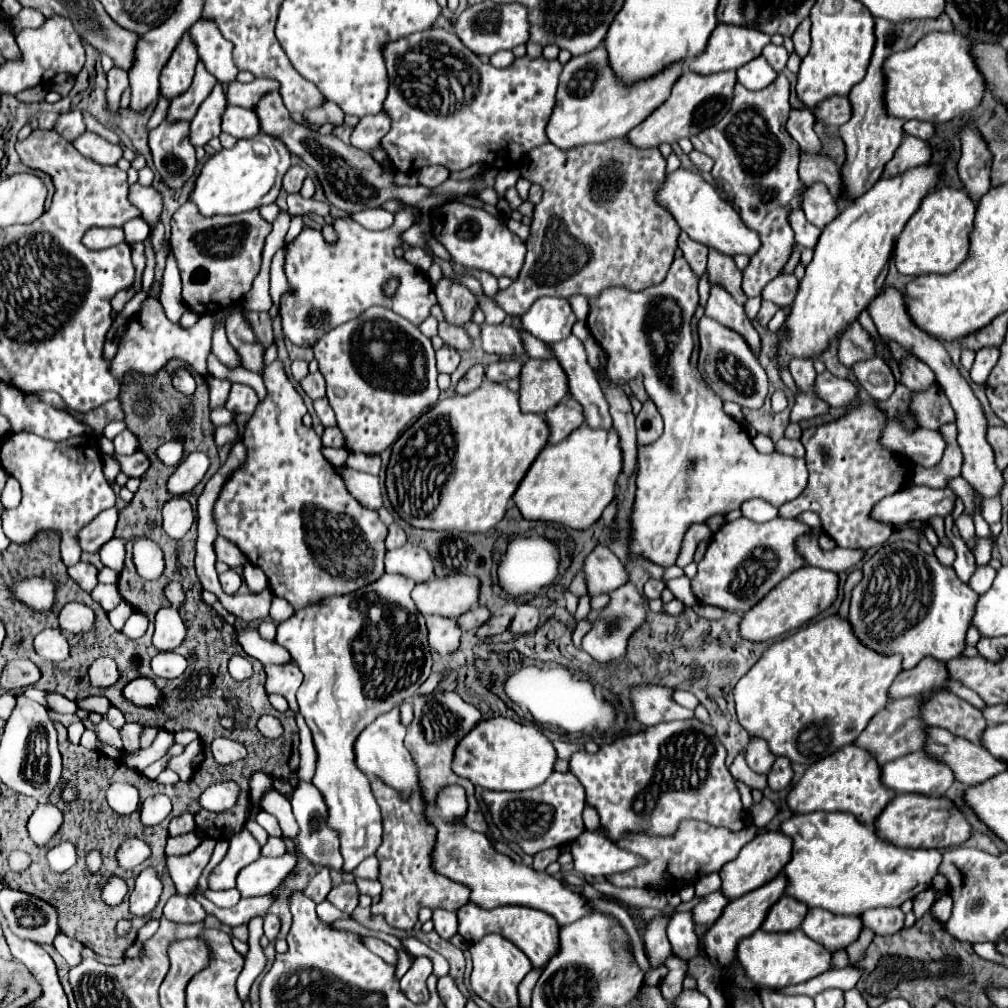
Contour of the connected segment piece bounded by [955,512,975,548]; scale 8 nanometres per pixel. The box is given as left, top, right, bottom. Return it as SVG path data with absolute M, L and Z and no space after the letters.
M963 512L963 514L955 520L955 524L957 524L963 540L965 540L967 546L971 548L971 546L973 546L973 536L975 536L975 527L973 520L971 520L971 514L969 514L969 512Z

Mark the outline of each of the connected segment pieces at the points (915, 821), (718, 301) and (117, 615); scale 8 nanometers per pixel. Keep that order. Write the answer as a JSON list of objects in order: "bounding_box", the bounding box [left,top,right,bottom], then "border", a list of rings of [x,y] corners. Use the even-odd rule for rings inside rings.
[{"bounding_box":[875,796,971,848],"border":[[[895,796],[875,820],[875,832],[899,848],[949,848],[961,846],[971,832],[963,814],[945,798]]]},{"bounding_box":[705,284,761,352],"border":[[[713,284],[711,286],[711,294],[705,306],[705,314],[709,318],[719,320],[721,324],[735,328],[735,332],[739,332],[741,336],[747,336],[747,342],[751,344],[753,352],[759,352],[761,342],[759,342],[759,334],[753,328],[751,320],[747,318],[743,306],[739,306],[735,302],[735,298],[721,286],[721,284]]]},{"bounding_box":[107,600,133,630],"border":[[[121,600],[111,612],[107,613],[111,626],[113,626],[115,630],[121,630],[123,624],[125,624],[125,620],[131,616],[131,612],[133,612],[133,608],[131,608],[125,600]]]}]

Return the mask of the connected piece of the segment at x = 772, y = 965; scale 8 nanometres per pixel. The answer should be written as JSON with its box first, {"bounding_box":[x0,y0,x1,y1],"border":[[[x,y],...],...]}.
{"bounding_box":[737,930,831,988],"border":[[[757,930],[737,944],[737,960],[745,976],[753,980],[757,988],[785,988],[789,984],[807,982],[825,972],[831,964],[831,954],[827,954],[825,948],[815,944],[801,930],[779,934]]]}

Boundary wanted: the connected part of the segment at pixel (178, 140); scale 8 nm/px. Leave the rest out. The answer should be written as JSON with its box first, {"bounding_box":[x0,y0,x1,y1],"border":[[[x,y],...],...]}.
{"bounding_box":[149,118,195,188],"border":[[[165,118],[149,132],[149,148],[163,182],[181,188],[195,170],[195,146],[189,140],[189,120],[171,122]]]}

